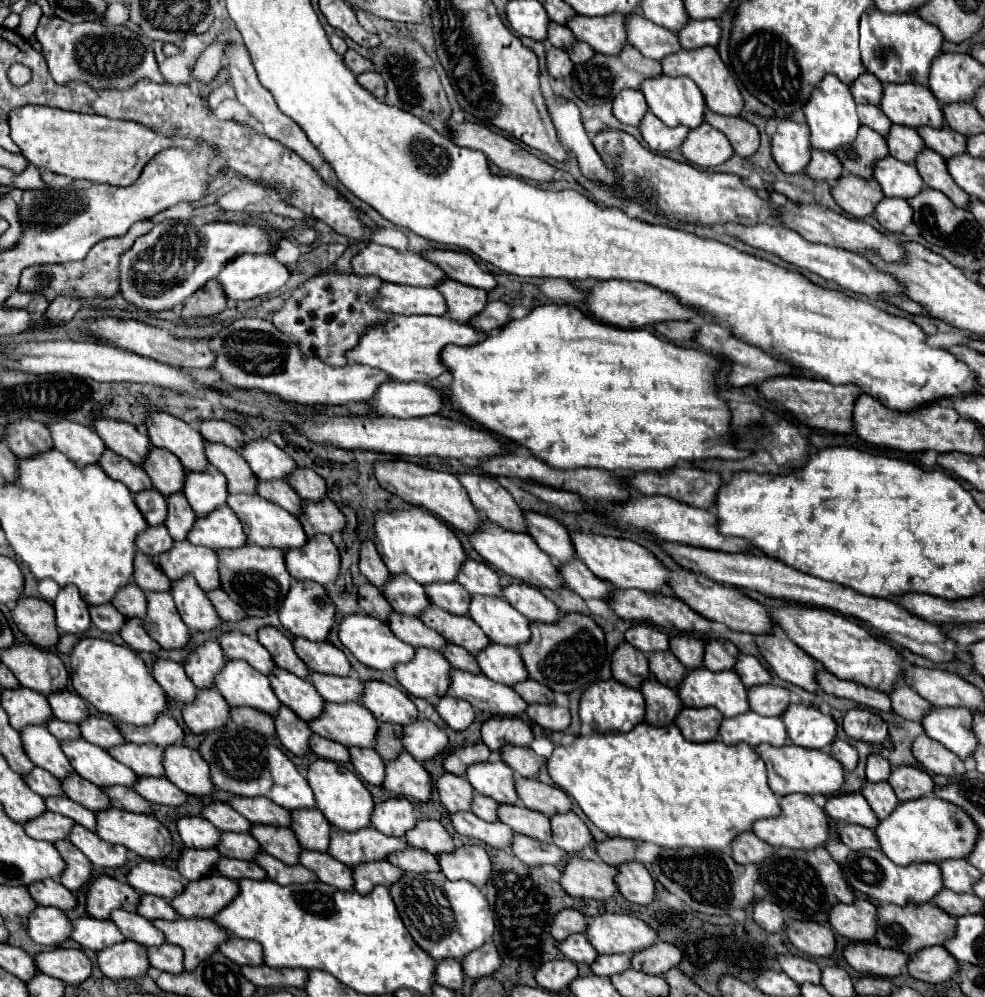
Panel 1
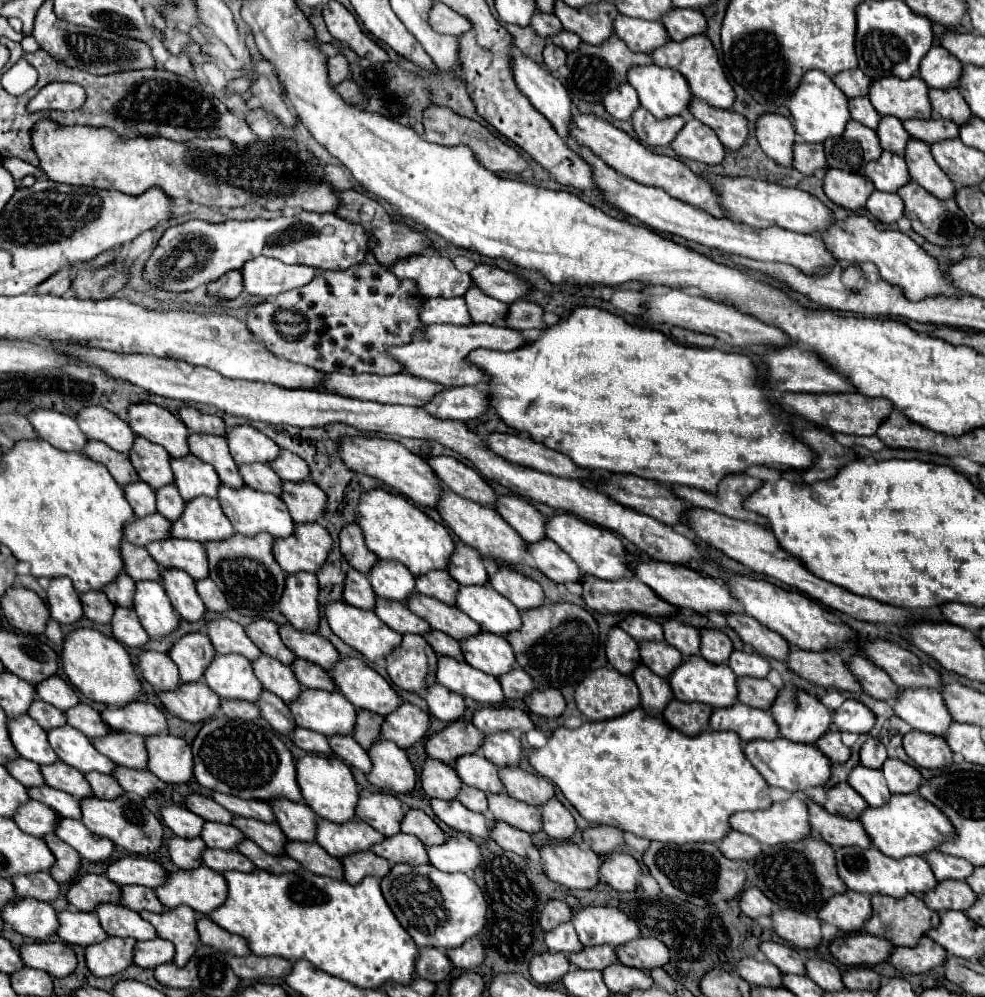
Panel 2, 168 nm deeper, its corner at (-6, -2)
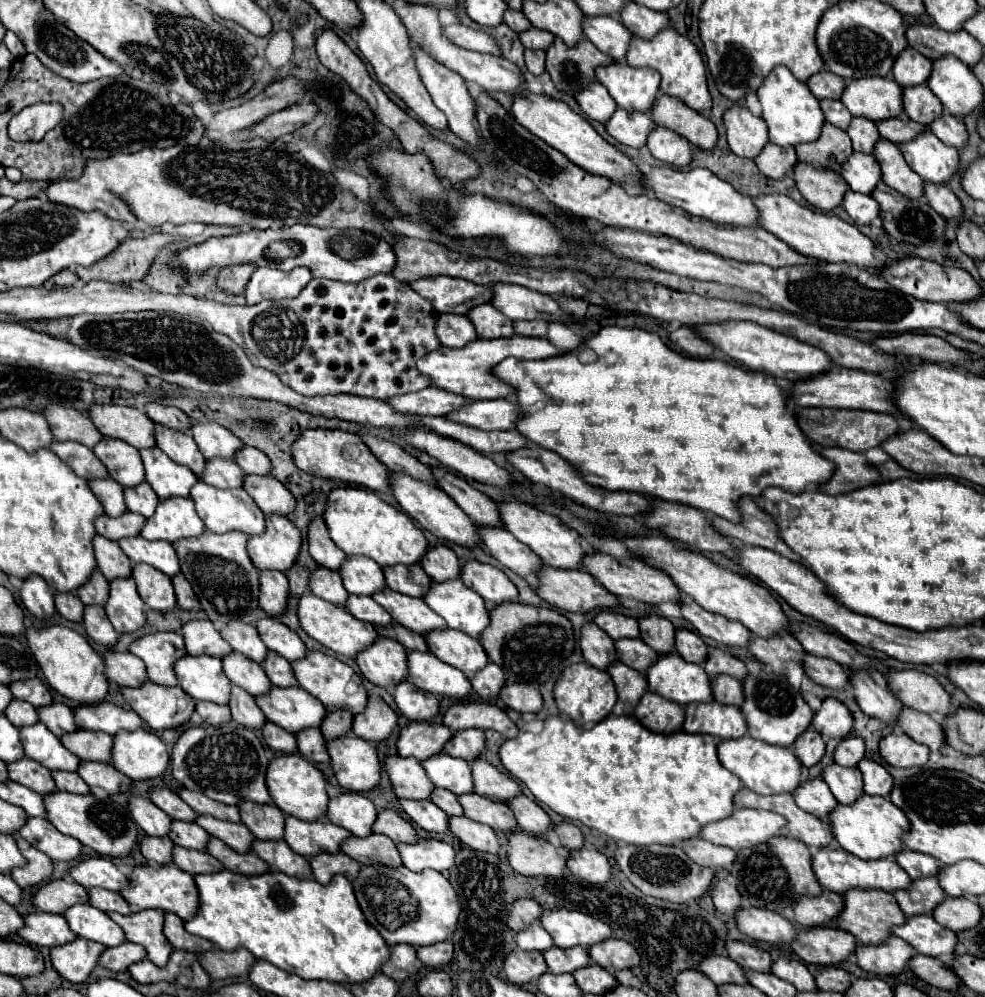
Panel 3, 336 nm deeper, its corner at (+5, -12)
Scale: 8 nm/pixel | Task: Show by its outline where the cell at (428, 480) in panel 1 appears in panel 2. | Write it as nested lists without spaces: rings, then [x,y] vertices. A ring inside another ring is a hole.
[[[356,437],[356,439],[342,439],[342,449],[340,449],[342,461],[358,473],[366,473],[378,481],[382,481],[386,487],[394,489],[396,493],[412,499],[416,505],[420,507],[430,507],[436,509],[440,499],[442,499],[442,491],[444,491],[444,483],[442,479],[438,479],[438,475],[434,475],[432,467],[428,467],[426,461],[422,461],[422,457],[410,453],[404,445],[390,441],[390,439],[378,439],[378,437]]]

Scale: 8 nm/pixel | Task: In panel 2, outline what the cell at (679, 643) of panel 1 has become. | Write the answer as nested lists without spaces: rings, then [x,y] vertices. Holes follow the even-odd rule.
[[[666,619],[662,623],[662,627],[664,627],[666,643],[676,647],[684,657],[698,655],[698,651],[700,651],[700,631],[698,629],[684,625],[676,619]]]

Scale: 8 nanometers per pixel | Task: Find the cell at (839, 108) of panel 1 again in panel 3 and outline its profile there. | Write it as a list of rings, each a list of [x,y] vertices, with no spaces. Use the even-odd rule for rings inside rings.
[[[775,67],[769,73],[769,77],[763,81],[763,85],[757,89],[757,97],[763,107],[761,119],[767,123],[771,143],[799,145],[799,143],[815,141],[819,137],[821,127],[825,123],[819,101],[813,97],[813,93],[809,91],[809,87],[803,81],[793,77],[793,73],[787,67]]]

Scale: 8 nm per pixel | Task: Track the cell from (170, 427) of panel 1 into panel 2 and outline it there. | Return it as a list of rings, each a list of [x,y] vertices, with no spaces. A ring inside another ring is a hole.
[[[138,403],[128,409],[128,423],[138,437],[162,445],[172,457],[190,455],[188,427],[180,417],[154,403]]]

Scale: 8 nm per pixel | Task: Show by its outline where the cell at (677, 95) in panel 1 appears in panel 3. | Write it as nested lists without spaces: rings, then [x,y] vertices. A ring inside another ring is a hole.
[[[615,61],[595,69],[595,79],[607,87],[617,107],[627,111],[649,111],[659,95],[661,75],[649,67],[635,69]]]

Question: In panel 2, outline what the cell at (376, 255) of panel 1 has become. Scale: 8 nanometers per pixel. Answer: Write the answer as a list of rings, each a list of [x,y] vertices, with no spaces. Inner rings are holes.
[[[440,255],[402,257],[388,269],[398,279],[414,281],[424,297],[462,297],[472,285],[468,273],[458,271],[448,257]]]

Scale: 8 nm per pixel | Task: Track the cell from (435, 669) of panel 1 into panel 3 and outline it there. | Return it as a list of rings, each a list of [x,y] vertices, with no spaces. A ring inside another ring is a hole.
[[[379,635],[379,641],[375,641],[371,649],[363,649],[355,661],[363,677],[385,689],[407,677],[407,651],[399,641],[389,637]]]

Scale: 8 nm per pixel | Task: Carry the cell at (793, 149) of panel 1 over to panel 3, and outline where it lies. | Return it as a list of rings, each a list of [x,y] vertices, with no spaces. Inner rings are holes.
[[[733,105],[723,113],[723,125],[727,129],[729,149],[739,157],[755,159],[767,139],[767,125],[749,109]]]

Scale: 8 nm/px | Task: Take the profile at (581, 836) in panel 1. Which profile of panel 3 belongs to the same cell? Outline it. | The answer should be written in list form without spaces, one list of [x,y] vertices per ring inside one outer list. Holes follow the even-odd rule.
[[[517,795],[517,797],[509,799],[507,805],[515,813],[519,829],[523,829],[531,835],[543,835],[551,827],[549,815],[535,801],[531,801],[529,797]]]

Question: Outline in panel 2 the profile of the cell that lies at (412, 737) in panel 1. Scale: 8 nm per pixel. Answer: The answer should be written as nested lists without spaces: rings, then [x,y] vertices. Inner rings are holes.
[[[402,703],[396,711],[386,715],[382,725],[382,739],[394,741],[398,747],[408,749],[422,743],[430,731],[430,715],[412,703]]]

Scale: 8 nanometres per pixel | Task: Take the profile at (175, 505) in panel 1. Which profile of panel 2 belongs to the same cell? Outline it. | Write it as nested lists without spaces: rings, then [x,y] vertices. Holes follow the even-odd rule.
[[[166,485],[156,491],[156,507],[158,513],[162,513],[168,521],[178,521],[184,511],[186,501],[178,495],[178,489],[174,485]]]

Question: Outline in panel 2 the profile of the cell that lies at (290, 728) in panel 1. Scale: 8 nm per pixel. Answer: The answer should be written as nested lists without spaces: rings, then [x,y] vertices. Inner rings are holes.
[[[264,691],[256,705],[260,707],[262,717],[264,717],[264,719],[272,725],[272,729],[276,729],[278,733],[290,735],[290,733],[296,729],[294,717],[290,715],[290,707],[288,707],[282,699],[278,699],[278,695],[274,695],[274,693],[270,693],[270,691]]]

